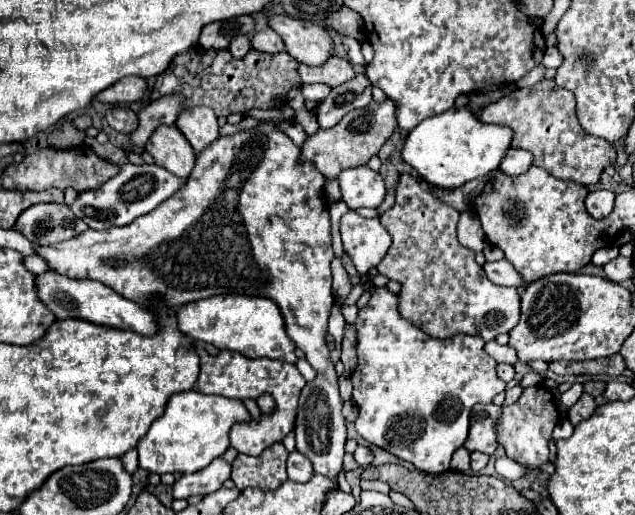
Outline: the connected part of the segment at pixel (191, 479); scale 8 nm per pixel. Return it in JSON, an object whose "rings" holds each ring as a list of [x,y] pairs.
{"rings":[[[221,457],[213,459],[209,467],[197,471],[197,473],[185,473],[181,475],[173,485],[173,497],[175,499],[187,499],[191,495],[209,495],[217,491],[231,475],[231,465],[225,463]]]}

